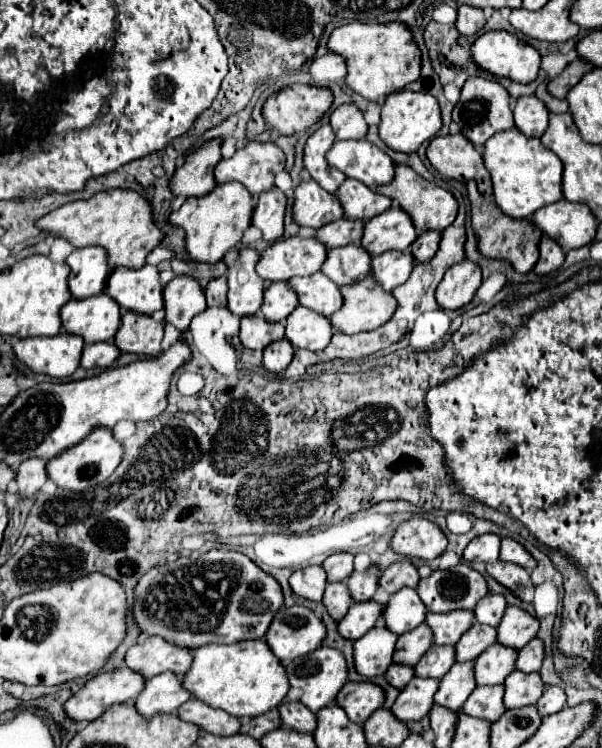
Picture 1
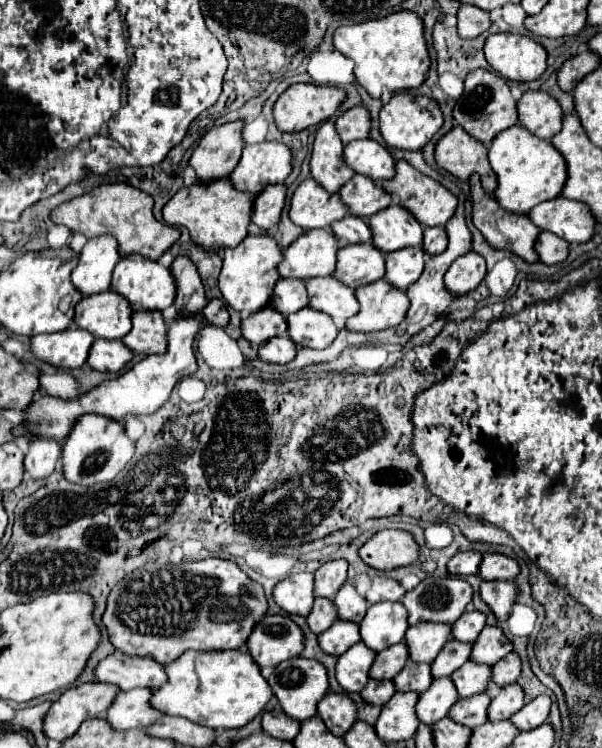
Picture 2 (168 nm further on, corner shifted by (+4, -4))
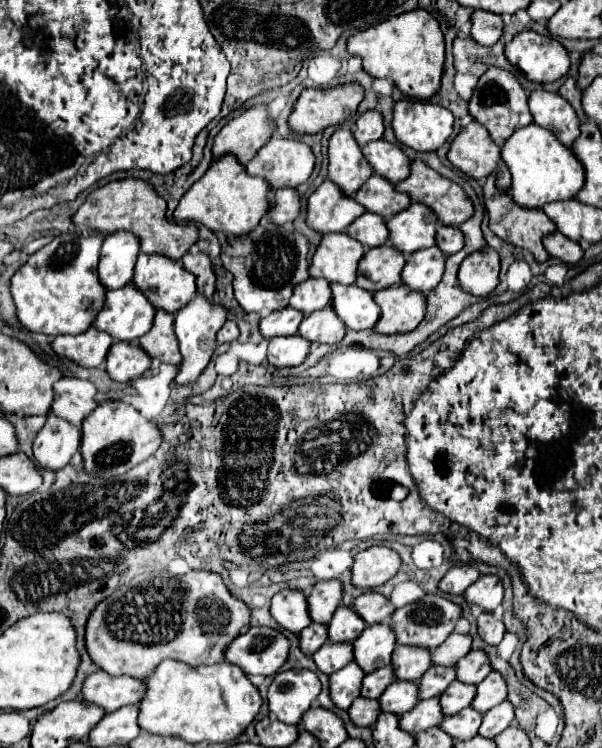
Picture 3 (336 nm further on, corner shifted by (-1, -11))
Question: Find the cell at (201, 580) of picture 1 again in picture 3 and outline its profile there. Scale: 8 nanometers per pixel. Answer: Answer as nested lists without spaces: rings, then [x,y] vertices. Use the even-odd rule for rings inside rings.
[[[192,570],[184,576],[168,576],[166,572],[152,572],[152,574],[140,574],[132,582],[116,588],[108,598],[104,598],[92,612],[86,624],[86,650],[92,658],[92,662],[108,672],[110,676],[132,676],[136,680],[142,680],[142,676],[148,676],[156,664],[164,658],[180,660],[190,666],[200,664],[216,664],[224,658],[224,648],[248,630],[250,610],[248,606],[234,598],[226,584],[220,580],[218,574],[208,570]]]

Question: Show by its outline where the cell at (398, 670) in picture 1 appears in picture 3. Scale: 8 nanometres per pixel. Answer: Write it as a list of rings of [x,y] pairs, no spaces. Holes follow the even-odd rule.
[[[356,698],[348,710],[348,716],[352,720],[354,726],[360,728],[370,728],[376,722],[376,716],[380,716],[380,708],[378,708],[378,700],[364,700],[364,698]]]

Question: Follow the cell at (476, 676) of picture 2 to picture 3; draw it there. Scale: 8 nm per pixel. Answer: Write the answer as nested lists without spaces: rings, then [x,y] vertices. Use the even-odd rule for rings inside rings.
[[[454,680],[454,682],[440,694],[440,706],[442,706],[444,716],[454,716],[456,712],[460,712],[460,710],[464,710],[466,706],[470,706],[474,694],[476,694],[476,686],[460,684],[458,680]]]

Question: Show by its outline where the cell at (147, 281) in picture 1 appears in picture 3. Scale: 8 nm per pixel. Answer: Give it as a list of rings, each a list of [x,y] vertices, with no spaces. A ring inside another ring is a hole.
[[[140,254],[132,282],[144,292],[144,296],[156,308],[162,308],[170,314],[176,314],[184,304],[190,302],[190,298],[196,296],[196,276],[192,272],[188,272],[180,260],[176,262],[176,260],[172,260],[168,256],[160,256],[160,254]]]

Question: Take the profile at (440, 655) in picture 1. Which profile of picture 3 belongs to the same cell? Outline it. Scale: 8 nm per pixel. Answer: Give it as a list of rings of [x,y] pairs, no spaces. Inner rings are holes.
[[[392,682],[384,694],[378,698],[380,712],[390,712],[402,716],[416,704],[416,684],[414,682]]]

